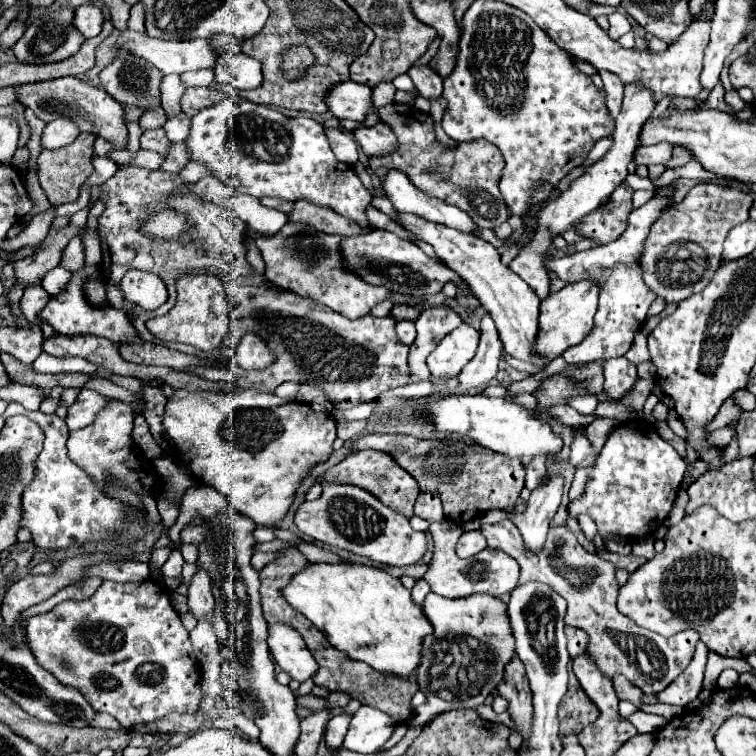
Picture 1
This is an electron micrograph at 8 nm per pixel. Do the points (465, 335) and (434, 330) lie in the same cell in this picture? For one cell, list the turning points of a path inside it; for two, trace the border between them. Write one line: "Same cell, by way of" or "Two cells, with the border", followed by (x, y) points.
Two cells, with the border (431, 377), (431, 372), (427, 365), (427, 357), (432, 353), (432, 350), (436, 349), (437, 343), (446, 334), (459, 328), (463, 323)

